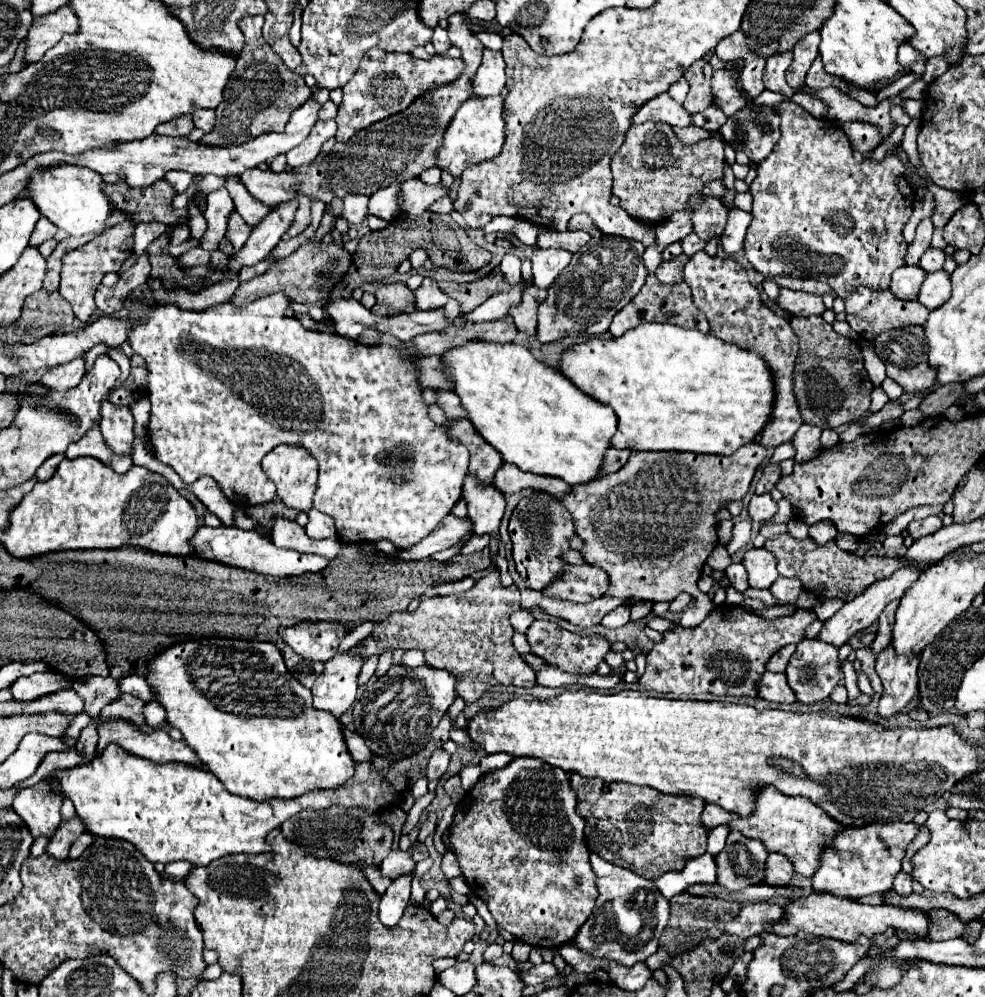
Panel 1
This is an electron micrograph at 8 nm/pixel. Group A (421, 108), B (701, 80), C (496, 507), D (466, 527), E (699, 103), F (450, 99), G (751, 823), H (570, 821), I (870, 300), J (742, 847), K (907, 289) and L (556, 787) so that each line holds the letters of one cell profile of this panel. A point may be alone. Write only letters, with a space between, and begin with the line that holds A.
A F
B E
C
D
G
H L
I
J
K

